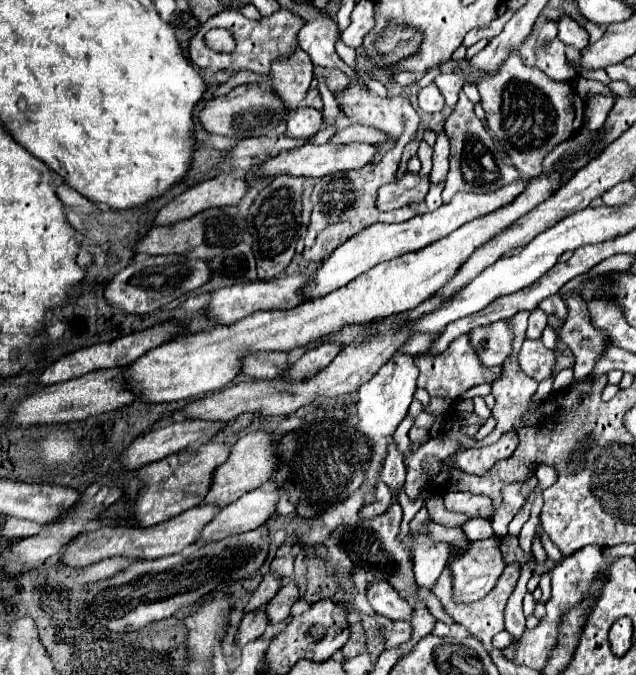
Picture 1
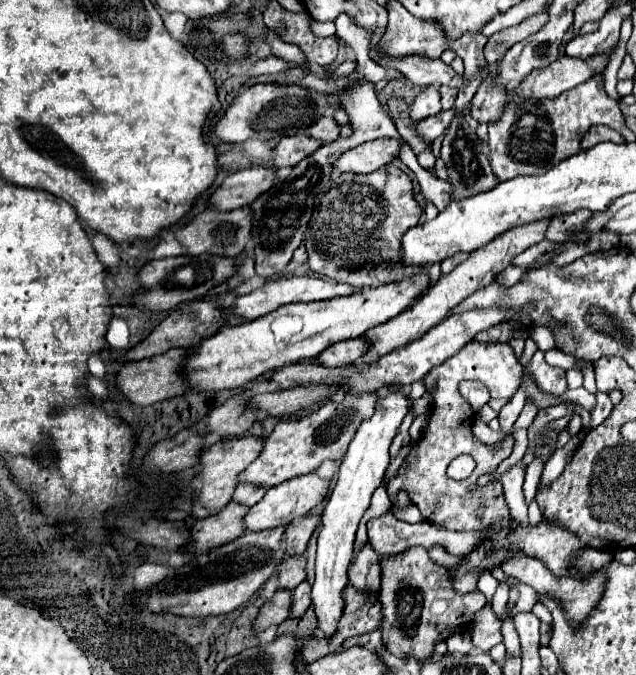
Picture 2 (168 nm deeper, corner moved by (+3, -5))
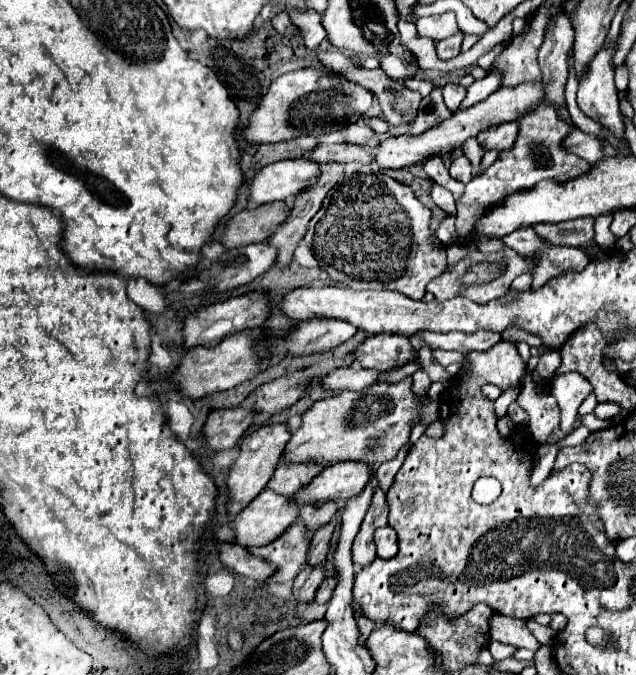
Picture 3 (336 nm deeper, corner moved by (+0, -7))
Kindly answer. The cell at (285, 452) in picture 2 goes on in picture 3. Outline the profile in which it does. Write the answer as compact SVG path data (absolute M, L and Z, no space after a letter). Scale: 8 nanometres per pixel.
M406 377L398 383L378 381L362 391L340 391L334 397L316 401L302 417L302 427L292 431L292 439L284 449L284 461L320 461L322 465L332 465L340 461L366 461L372 467L378 467L384 461L396 457L402 445L408 443L412 427L420 421L420 401L412 391L412 377Z

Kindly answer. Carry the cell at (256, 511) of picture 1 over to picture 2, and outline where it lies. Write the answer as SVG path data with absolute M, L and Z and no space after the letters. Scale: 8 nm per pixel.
M301 475L297 479L289 479L281 485L275 485L271 489L267 489L265 497L255 503L253 507L249 507L247 515L243 517L243 525L245 531L263 531L263 529L273 529L273 527L281 527L281 525L289 525L293 519L307 515L311 509L315 509L325 493L329 489L329 479L321 479L317 475Z

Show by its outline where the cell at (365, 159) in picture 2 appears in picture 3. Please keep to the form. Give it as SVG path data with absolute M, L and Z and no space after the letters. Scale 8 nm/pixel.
M522 83L518 87L500 87L496 93L492 93L488 99L464 109L464 111L456 111L450 119L442 121L440 125L420 133L420 135L402 135L402 137L390 137L386 141L382 141L376 149L374 149L374 161L380 167L392 167L392 169L402 169L402 167L410 167L416 165L428 157L434 155L444 155L444 153L452 153L454 149L462 147L466 139L476 137L480 131L486 131L494 125L506 123L506 121L516 121L520 115L524 115L526 111L530 111L532 107L536 107L544 97L544 83Z

